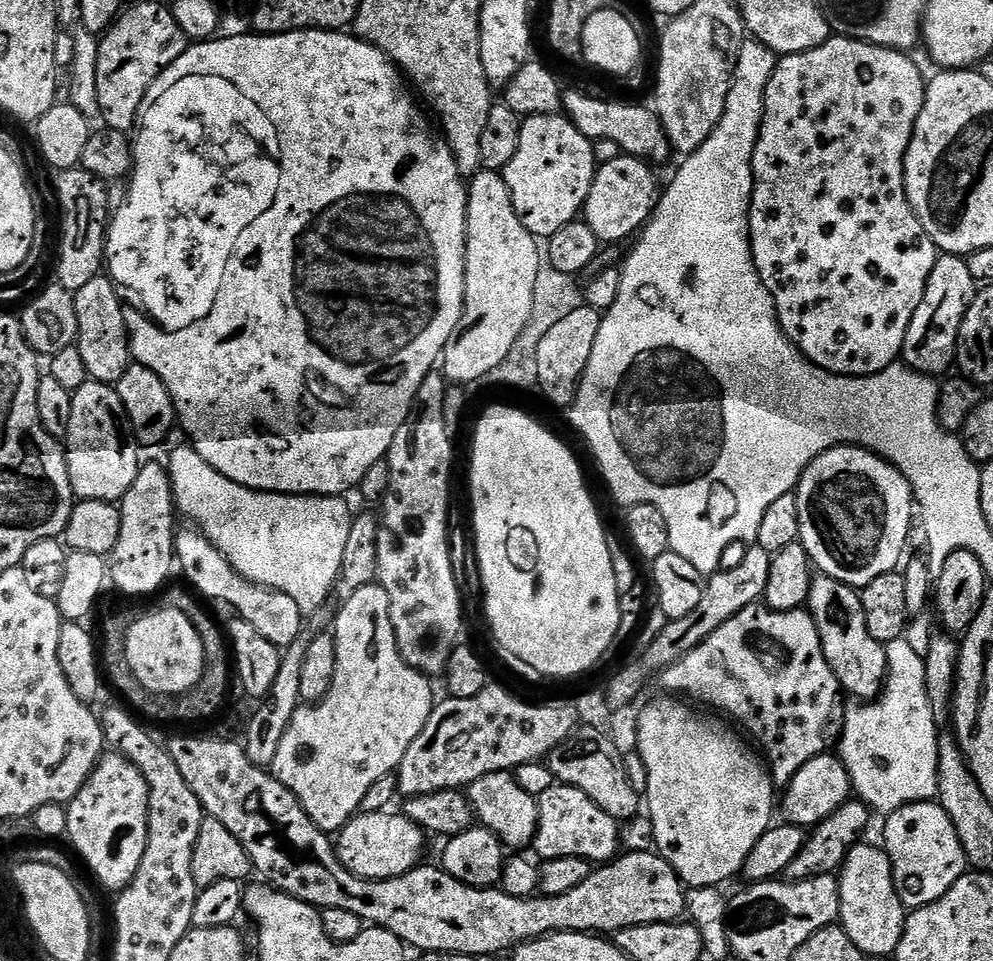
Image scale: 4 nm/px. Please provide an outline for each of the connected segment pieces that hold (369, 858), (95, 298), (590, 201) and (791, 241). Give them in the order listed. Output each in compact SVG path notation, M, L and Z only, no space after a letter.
M364 810L340 829L338 851L340 859L364 880L389 880L406 874L421 863L424 837L425 830L403 814L395 816L392 810Z
M107 275L90 278L82 290L74 293L76 302L76 322L78 347L82 352L82 362L86 362L89 377L103 384L116 385L126 374L130 363L130 349L126 339L124 322L125 305L117 285Z
M617 154L613 161L597 167L582 209L582 219L605 245L616 244L627 236L635 237L651 220L658 203L656 176L651 170L640 157L627 154Z
M839 34L833 35L824 44L819 44L817 48L811 48L805 52L795 52L792 56L780 56L774 74L768 79L768 84L764 88L764 121L760 123L760 137L754 150L752 159L752 205L748 207L746 217L746 231L752 241L752 260L756 264L758 274L770 290L770 294L776 303L776 317L780 320L782 330L792 339L793 344L812 361L818 368L824 368L827 372L835 372L838 376L877 376L882 370L892 367L901 359L908 327L912 321L912 315L918 310L918 306L924 297L926 282L934 270L938 259L938 249L936 244L926 234L922 222L916 216L916 211L912 208L912 203L908 201L908 191L904 189L904 159L908 153L908 147L914 134L914 126L918 122L918 114L922 114L924 105L924 91L926 89L926 76L920 73L920 68L911 60L909 53L904 50L894 48L884 48L881 44L869 44L867 40L852 40L848 36Z

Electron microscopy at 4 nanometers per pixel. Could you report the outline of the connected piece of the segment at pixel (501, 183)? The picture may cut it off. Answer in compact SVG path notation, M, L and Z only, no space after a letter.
M480 170L471 177L470 183L467 185L468 190L468 244L464 248L464 313L460 319L460 325L456 327L456 333L448 340L448 345L444 347L442 357L442 366L444 364L444 376L456 386L465 386L464 384L472 384L475 380L491 377L494 366L498 366L498 362L502 362L502 358L506 358L506 354L510 354L510 346L514 346L514 342L518 342L518 338L522 334L522 330L526 326L526 322L532 317L532 303L534 302L534 286L536 279L542 267L542 248L538 245L537 237L532 235L530 229L523 224L520 216L514 210L512 205L512 195L506 186L503 175L496 170Z

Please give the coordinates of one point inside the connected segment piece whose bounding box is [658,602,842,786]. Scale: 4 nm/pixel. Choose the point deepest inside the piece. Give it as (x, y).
(767, 669)

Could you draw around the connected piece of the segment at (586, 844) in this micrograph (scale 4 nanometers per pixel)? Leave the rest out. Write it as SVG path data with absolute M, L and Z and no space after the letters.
M553 783L539 793L540 824L536 828L534 849L541 861L559 856L583 856L593 862L607 862L622 848L622 824L602 810L581 788Z

